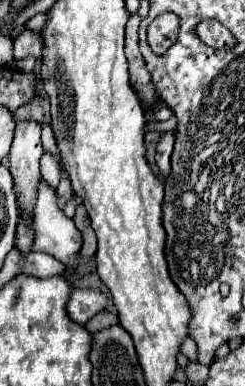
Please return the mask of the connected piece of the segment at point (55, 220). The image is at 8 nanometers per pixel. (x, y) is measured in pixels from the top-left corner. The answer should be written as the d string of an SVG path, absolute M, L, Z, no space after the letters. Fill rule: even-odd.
M41 178L41 180L39 180L37 198L35 198L35 206L33 206L33 210L27 212L23 218L25 218L27 226L29 226L31 232L33 232L33 246L31 246L31 250L51 254L53 258L65 262L67 266L73 266L73 264L75 264L75 254L79 252L79 248L81 248L81 244L83 244L83 238L81 238L79 230L75 228L73 220L67 218L67 216L63 214L63 210L59 208L59 204L57 204L57 188L49 186L49 184Z

